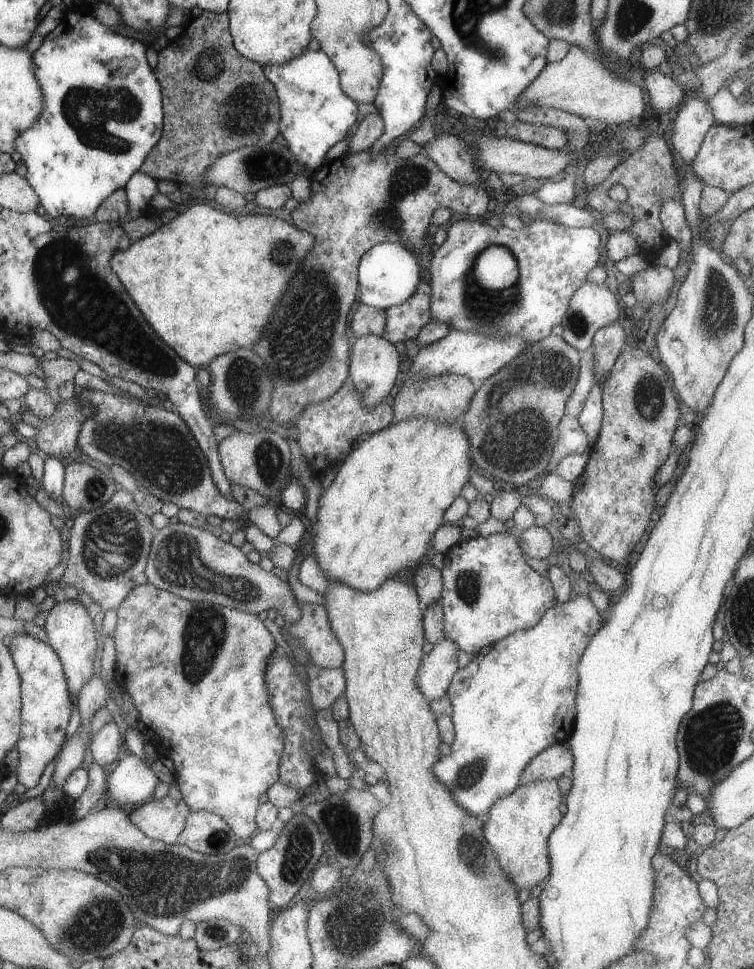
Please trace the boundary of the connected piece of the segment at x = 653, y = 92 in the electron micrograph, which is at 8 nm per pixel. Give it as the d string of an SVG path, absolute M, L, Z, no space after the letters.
M644 68L644 70L643 79L651 108L665 118L672 108L676 108L680 102L686 100L688 94L672 78L662 74L658 69Z

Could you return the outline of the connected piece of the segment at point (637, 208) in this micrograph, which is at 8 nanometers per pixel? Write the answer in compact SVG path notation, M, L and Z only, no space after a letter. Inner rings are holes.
M652 134L652 136L647 136L647 140L643 145L640 145L640 148L638 148L638 150L635 150L627 159L624 159L622 160L622 162L618 163L612 169L612 172L608 175L608 178L606 178L606 180L603 180L601 183L599 183L597 187L595 187L594 189L586 189L586 188L580 189L578 199L580 200L581 204L588 203L590 206L592 206L592 208L594 208L594 210L598 210L601 216L606 216L606 215L609 215L610 213L622 213L622 214L628 215L629 218L631 219L631 225L626 230L616 230L616 231L624 231L626 233L630 233L631 235L634 235L639 244L638 254L643 256L649 264L654 264L654 262L657 260L658 256L660 255L662 249L671 240L671 238L668 236L668 233L665 231L665 228L663 227L663 224L661 223L661 220L660 220L661 206L666 201L680 201L682 198L681 183L679 183L676 173L677 171L676 171L676 167L674 166L674 156L670 153L670 148L668 148L668 141L666 140L665 136L661 136L659 134ZM614 184L622 184L622 186L626 188L628 193L628 198L626 199L626 201L623 201L623 202L614 201L612 198L608 196L607 192L611 186L614 186Z

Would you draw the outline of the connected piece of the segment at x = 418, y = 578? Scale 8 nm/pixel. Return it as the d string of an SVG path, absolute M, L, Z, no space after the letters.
M430 557L422 561L413 572L414 588L422 608L438 603L443 592L443 576L430 562Z

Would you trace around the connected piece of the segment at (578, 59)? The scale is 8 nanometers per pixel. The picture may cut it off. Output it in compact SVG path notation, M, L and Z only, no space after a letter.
M571 45L562 60L548 62L544 70L518 95L511 110L518 112L521 107L535 106L561 110L575 118L594 118L606 124L626 124L636 120L646 110L644 92L636 83L620 80L602 64L598 56L589 54L578 45Z

